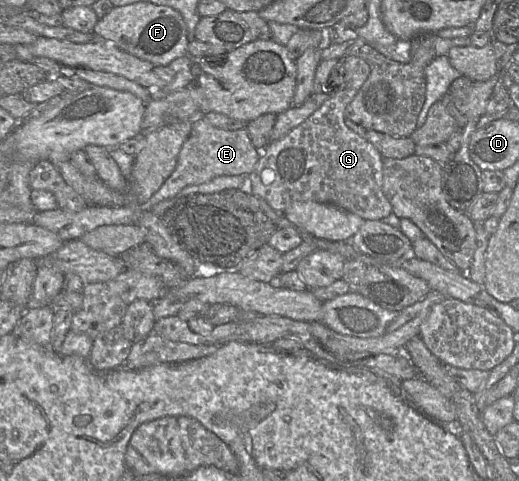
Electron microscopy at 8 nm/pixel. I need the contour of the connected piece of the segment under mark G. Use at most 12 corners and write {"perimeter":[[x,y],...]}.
{"perimeter":[[353,57],[311,116],[270,141],[248,191],[364,220],[393,213],[383,157],[345,124],[370,75]]}

